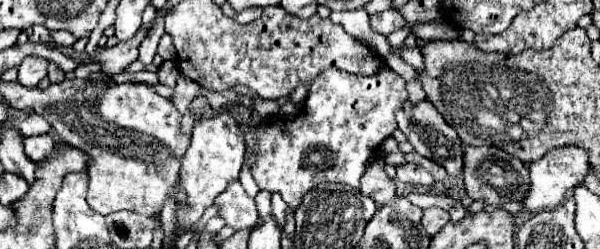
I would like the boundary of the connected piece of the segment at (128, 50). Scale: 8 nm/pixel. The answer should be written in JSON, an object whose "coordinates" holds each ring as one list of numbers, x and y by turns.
{"coordinates":[[141,27,131,41,121,41,115,47,101,47,101,49,97,47,93,53,87,53,87,51,79,53,73,47,63,47,57,43,45,43,45,47,51,47,51,49,63,53,65,57,77,59,81,63,101,63,103,73,117,75,117,73,123,73,137,59,137,49,139,49,143,37,147,35,147,31,149,31,147,27,145,29]]}

